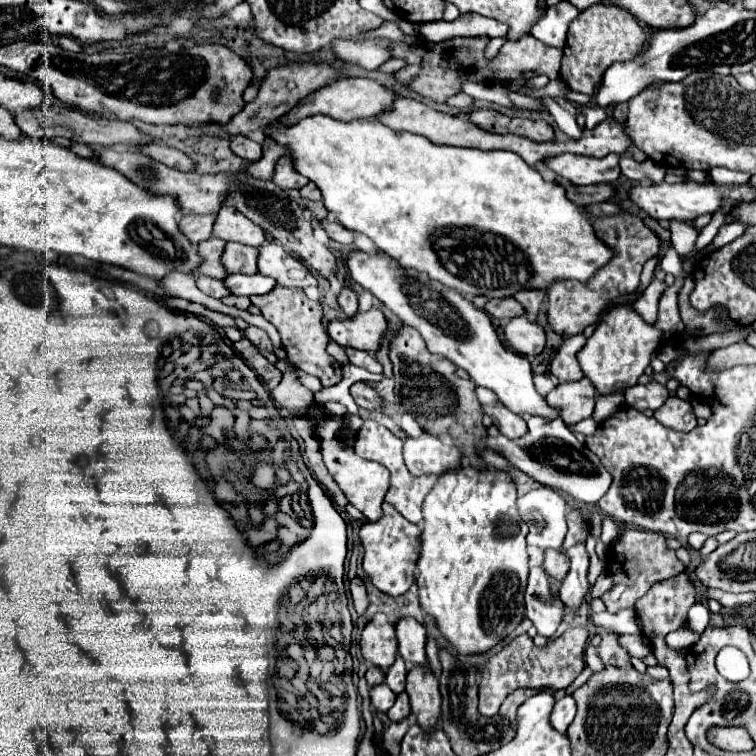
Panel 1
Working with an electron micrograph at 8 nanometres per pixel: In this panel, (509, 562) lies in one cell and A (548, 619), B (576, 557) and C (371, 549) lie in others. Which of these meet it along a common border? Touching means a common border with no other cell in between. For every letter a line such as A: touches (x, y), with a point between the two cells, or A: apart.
A: touches (525, 591)
B: apart
C: touches (417, 553)

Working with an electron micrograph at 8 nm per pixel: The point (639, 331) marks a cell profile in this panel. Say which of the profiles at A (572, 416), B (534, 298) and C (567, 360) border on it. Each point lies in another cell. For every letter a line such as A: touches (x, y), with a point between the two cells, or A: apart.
A: touches (592, 383)
B: apart
C: touches (577, 359)

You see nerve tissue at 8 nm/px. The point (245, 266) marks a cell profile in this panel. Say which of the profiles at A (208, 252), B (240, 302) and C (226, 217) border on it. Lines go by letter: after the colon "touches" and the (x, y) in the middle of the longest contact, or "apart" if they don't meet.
A: touches (220, 258)
B: apart
C: touches (243, 243)

